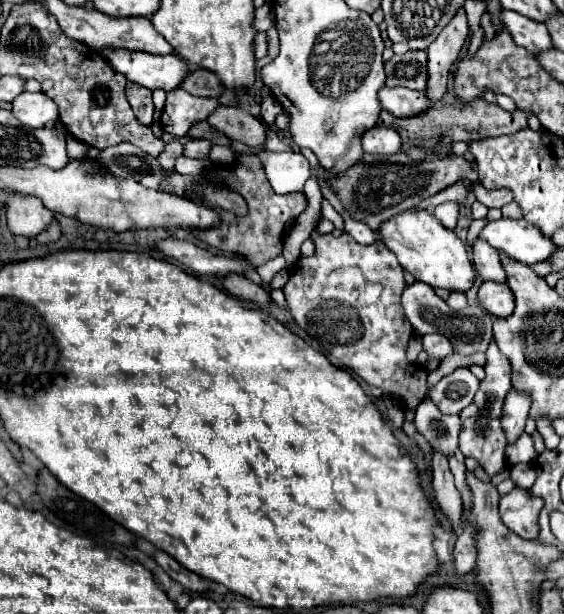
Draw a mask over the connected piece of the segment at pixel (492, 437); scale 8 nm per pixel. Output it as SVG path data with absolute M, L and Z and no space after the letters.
M491 342L489 350L487 350L485 372L487 372L487 378L481 382L481 386L475 394L475 400L471 402L471 406L467 406L461 412L463 428L459 434L459 448L465 456L477 458L489 476L495 476L497 472L503 472L505 434L501 428L501 406L503 406L503 398L505 398L507 390L511 390L511 368L509 368L507 358L503 358L503 354L499 354L499 348L495 346L495 342Z

